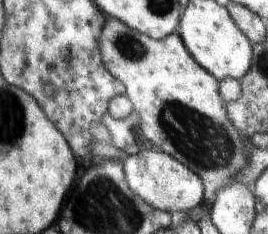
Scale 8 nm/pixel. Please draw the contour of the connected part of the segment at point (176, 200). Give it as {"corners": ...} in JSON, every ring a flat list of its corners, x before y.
{"corners":[[141,142,140,152,136,155,127,155,122,160,122,165,129,188,157,210,176,217,183,213,191,213,202,204,204,186,199,176,189,170,188,166,157,148]]}

